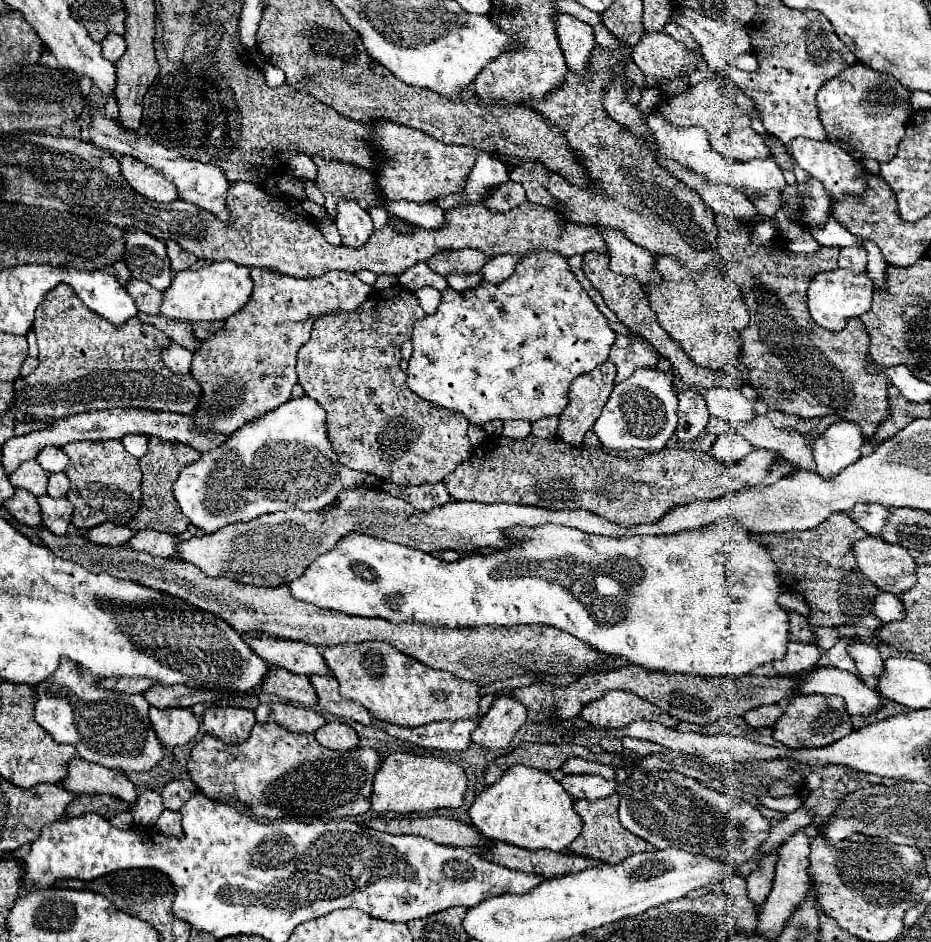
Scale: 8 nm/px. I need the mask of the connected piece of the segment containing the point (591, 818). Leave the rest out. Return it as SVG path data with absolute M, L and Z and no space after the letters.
M616 793L610 795L610 797L604 797L604 799L596 799L596 801L586 801L586 799L574 801L574 809L582 817L584 829L582 829L582 835L578 835L576 841L570 843L570 847L568 847L570 853L600 859L604 863L618 863L618 861L624 861L626 857L634 855L634 853L654 851L654 845L636 837L634 833L626 831L620 825L620 821L618 821L618 801L620 801L620 797Z

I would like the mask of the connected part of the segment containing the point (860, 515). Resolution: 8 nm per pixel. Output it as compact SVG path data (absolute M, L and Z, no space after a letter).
M858 503L846 515L850 515L850 519L858 527L862 527L868 535L880 535L882 527L886 525L886 519L888 519L886 507L876 505L876 503Z

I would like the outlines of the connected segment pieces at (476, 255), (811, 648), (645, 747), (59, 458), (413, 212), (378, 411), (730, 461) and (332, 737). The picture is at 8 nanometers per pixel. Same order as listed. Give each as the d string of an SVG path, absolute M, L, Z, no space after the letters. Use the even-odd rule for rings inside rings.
M458 249L458 251L438 251L438 255L428 259L428 267L440 275L448 275L450 271L480 271L486 265L488 257L480 249Z
M790 641L786 647L786 655L778 661L774 661L774 669L782 675L796 675L802 671L812 669L818 665L820 651L812 643L800 643L800 641Z
M622 739L622 747L628 751L628 753L634 753L638 757L648 757L648 755L658 755L662 751L660 745L656 743L650 743L650 741L642 741L642 739Z
M48 447L48 449L42 449L36 457L36 461L42 465L42 469L46 469L48 473L58 473L58 471L64 471L66 469L66 463L68 463L68 457L58 449L58 447Z
M392 201L388 211L400 219L406 219L412 225L424 229L442 229L444 227L444 211L434 203L412 203L412 201Z
M396 285L392 289L386 289L386 291L374 291L358 309L350 311L350 313L338 313L338 315L326 315L326 317L320 317L316 319L314 327L312 327L312 335L310 339L302 345L300 353L298 353L298 365L296 365L296 371L298 371L298 383L302 385L304 393L312 399L318 401L318 405L326 411L326 431L328 431L328 437L330 437L330 443L332 443L332 449L336 449L338 453L338 461L342 461L342 465L354 469L354 471L366 471L370 475L376 475L378 479L382 481L390 481L390 483L396 483L400 487L406 487L406 485L422 485L422 483L440 483L450 471L456 469L456 465L460 465L462 461L466 461L472 453L472 443L468 439L468 421L460 415L460 413L452 413L452 411L446 411L442 407L436 407L436 405L430 405L428 401L416 397L408 387L406 387L406 375L404 371L400 369L400 347L404 341L410 339L412 335L412 325L416 319L424 317L426 313L422 311L422 307L418 305L416 297L412 295L412 291Z
M722 433L716 437L716 441L712 445L712 457L722 467L736 465L750 451L752 451L752 445L742 435L736 435L736 433Z
M332 721L320 727L316 731L316 739L324 747L338 749L338 751L346 751L358 745L358 733L348 723L340 723L340 721Z

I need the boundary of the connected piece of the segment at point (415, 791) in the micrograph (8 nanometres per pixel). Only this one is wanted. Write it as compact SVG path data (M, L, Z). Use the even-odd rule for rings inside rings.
M392 753L382 759L380 771L374 777L372 809L376 813L428 813L434 809L454 809L462 805L468 791L468 779L460 765L438 759L438 757L418 757L414 753Z

